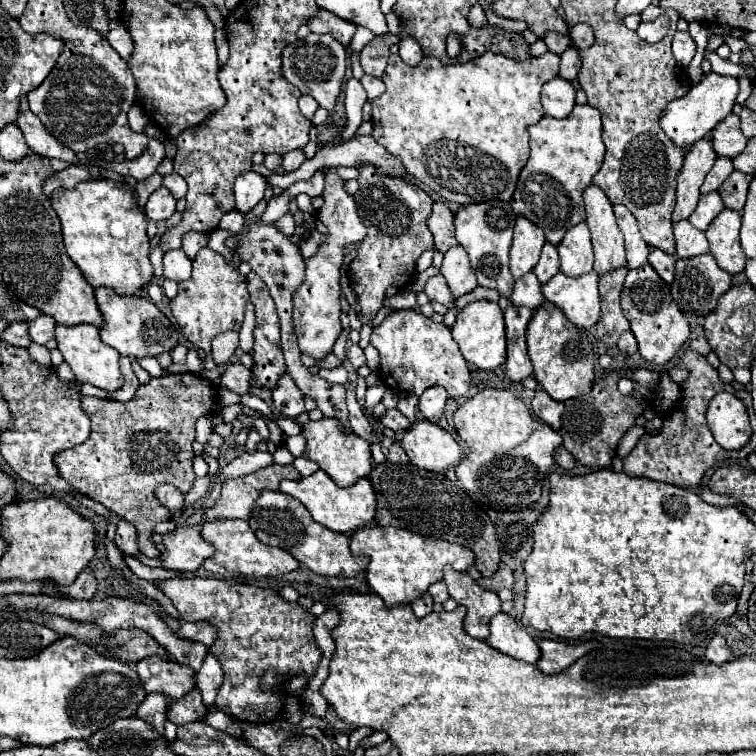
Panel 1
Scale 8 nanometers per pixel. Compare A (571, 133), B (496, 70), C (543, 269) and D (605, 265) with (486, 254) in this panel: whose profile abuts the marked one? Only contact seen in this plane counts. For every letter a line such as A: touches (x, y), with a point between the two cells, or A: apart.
A: touches (512, 209)
B: touches (484, 201)
C: apart
D: apart

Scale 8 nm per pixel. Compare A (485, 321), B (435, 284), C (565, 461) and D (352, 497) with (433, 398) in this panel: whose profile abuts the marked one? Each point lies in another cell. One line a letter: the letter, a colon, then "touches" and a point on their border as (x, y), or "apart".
A: apart
B: apart
C: apart
D: apart

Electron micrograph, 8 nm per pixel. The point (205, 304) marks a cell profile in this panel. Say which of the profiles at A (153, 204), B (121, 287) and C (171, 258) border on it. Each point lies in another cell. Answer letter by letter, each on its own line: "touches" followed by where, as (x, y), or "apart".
A: apart
B: apart
C: touches (190, 275)

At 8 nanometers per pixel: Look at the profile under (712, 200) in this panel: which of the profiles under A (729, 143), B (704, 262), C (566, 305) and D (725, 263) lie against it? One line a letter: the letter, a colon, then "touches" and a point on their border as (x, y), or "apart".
A: apart
B: apart
C: apart
D: touches (714, 218)

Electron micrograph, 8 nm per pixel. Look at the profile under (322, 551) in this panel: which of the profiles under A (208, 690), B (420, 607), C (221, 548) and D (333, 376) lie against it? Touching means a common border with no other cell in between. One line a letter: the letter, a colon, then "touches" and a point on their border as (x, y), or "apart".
A: apart
B: apart
C: touches (272, 545)
D: apart

